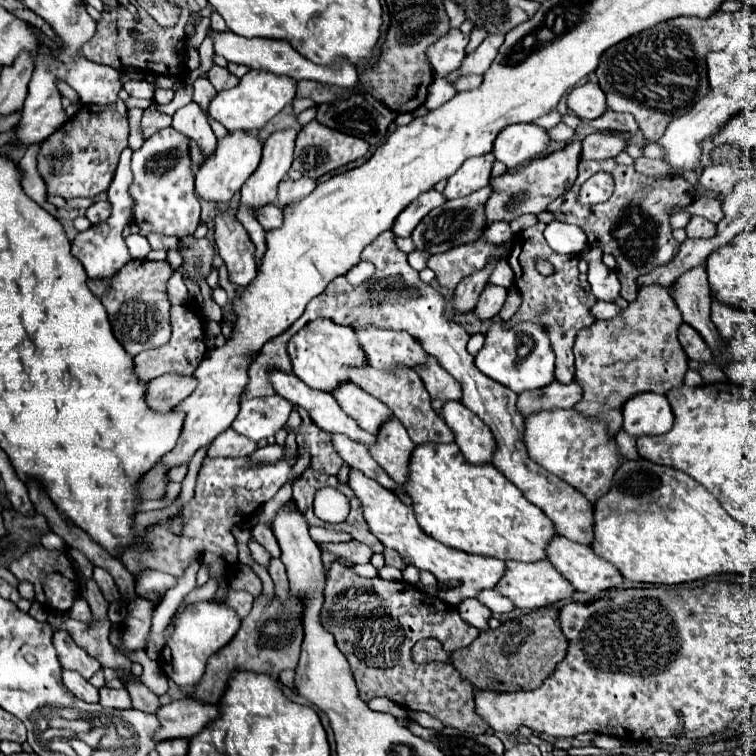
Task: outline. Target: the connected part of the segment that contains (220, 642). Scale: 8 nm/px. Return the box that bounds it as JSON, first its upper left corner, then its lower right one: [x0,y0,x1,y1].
[160,602,240,686]

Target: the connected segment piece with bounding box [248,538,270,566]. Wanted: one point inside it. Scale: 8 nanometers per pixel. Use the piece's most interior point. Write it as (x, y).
(258, 554)

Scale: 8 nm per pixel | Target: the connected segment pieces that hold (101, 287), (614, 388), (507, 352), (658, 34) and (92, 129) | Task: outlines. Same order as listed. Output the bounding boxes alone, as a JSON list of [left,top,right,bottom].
[[88,260,174,356],[576,286,688,436],[476,320,554,394],[596,10,736,142],[36,100,128,198]]

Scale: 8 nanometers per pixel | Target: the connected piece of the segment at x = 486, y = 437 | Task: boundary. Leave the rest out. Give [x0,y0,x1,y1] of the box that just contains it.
[442,402,496,464]

